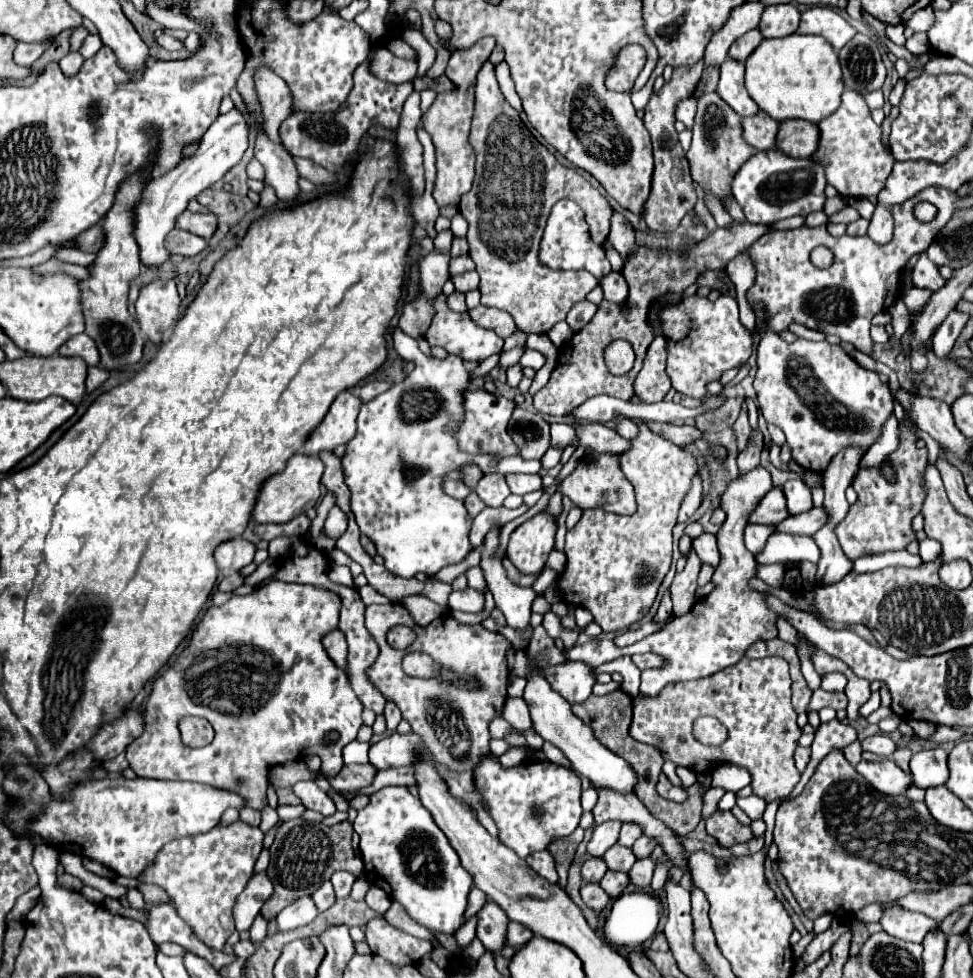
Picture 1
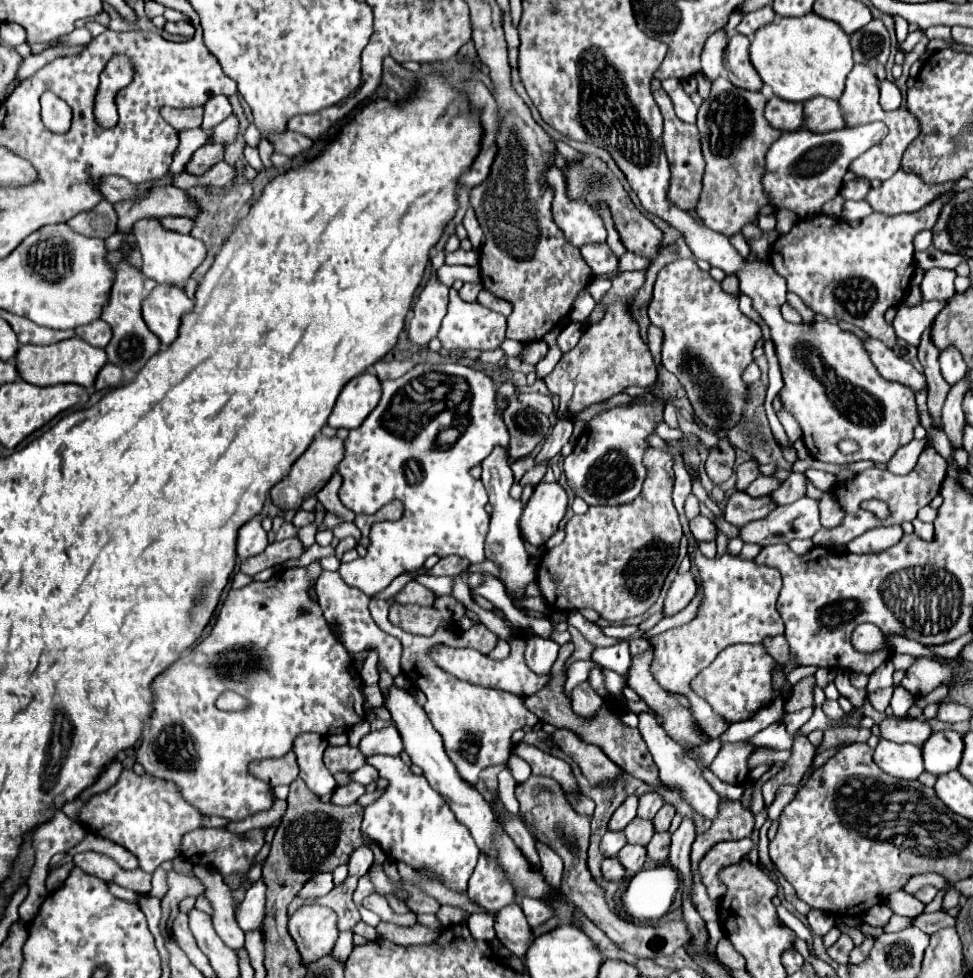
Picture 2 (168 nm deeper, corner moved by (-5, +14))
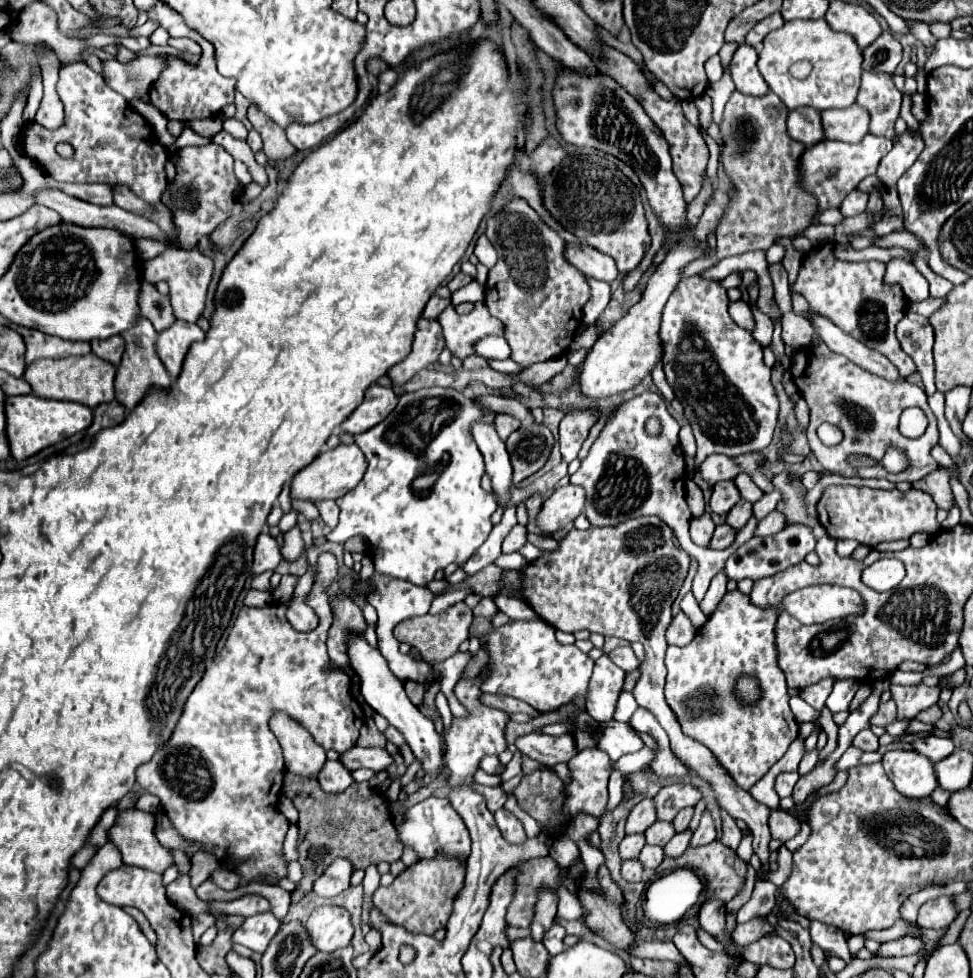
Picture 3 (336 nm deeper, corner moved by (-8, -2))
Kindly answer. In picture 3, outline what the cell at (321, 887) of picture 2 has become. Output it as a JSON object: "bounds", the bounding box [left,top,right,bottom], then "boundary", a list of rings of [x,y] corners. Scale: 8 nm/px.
{"bounds":[313,860,353,898],"boundary":[[[335,860],[335,864],[331,864],[327,868],[327,872],[315,882],[313,892],[317,896],[321,896],[321,898],[335,898],[343,890],[349,888],[351,874],[353,874],[351,862],[347,862],[347,860]]]}

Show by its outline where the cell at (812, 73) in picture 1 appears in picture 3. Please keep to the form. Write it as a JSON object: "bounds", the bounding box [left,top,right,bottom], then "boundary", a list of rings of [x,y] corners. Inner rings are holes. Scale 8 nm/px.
{"bounds":[757,20,861,112],"boundary":[[[795,20],[795,24],[785,24],[765,36],[757,68],[767,86],[789,110],[801,106],[823,106],[819,108],[819,112],[823,112],[827,108],[849,108],[855,102],[861,80],[861,60],[859,46],[845,32],[833,32],[827,28],[825,20]],[[797,60],[809,60],[813,64],[811,74],[803,80],[789,74],[789,66]]]}

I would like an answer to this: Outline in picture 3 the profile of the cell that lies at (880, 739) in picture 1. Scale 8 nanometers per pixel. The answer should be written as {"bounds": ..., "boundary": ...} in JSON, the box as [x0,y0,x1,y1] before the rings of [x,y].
{"bounds":[911,736,955,762],"boundary":[[[927,736],[927,738],[917,738],[911,742],[911,748],[923,756],[927,756],[931,762],[939,762],[943,758],[947,758],[955,746],[949,738],[941,738],[941,736]]]}

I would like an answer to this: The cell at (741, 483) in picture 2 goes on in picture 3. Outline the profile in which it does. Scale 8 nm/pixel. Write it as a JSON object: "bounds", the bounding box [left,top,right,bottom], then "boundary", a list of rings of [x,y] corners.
{"bounds":[727,500,751,530],"boundary":[[[739,500],[731,510],[729,510],[729,514],[727,514],[727,524],[731,524],[733,528],[737,528],[737,530],[741,530],[743,526],[745,526],[745,522],[749,520],[749,516],[751,516],[751,502],[747,502],[747,500]]]}

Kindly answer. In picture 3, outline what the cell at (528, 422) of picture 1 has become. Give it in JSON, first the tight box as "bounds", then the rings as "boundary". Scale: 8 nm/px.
{"bounds":[507,424,553,484],"boundary":[[[545,424],[521,426],[507,438],[507,452],[513,464],[513,482],[519,484],[547,462],[553,448],[553,434]]]}

